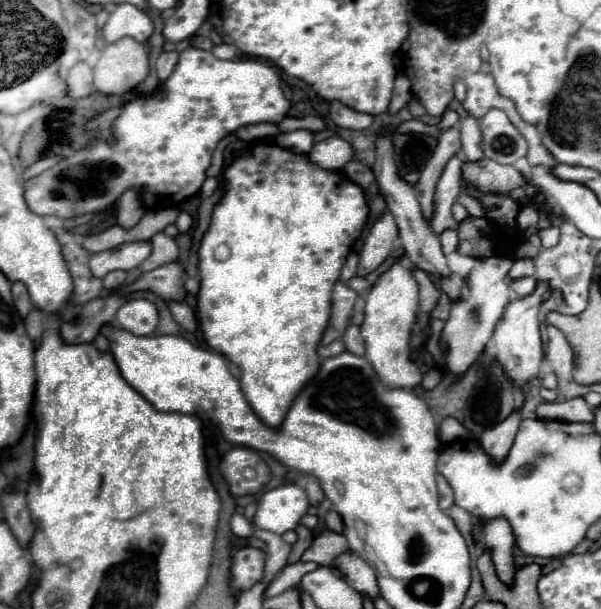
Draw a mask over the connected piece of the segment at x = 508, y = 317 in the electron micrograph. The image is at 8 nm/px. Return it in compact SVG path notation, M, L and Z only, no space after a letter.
M538 282L538 286L534 288L532 294L522 296L512 300L506 310L504 316L500 318L496 332L494 332L494 342L496 342L496 358L502 364L504 372L508 374L508 378L512 378L512 382L516 386L522 386L526 382L530 382L532 378L538 376L540 370L540 362L544 356L542 350L542 338L540 338L540 304L544 300L548 300L550 296L550 288L546 282Z

